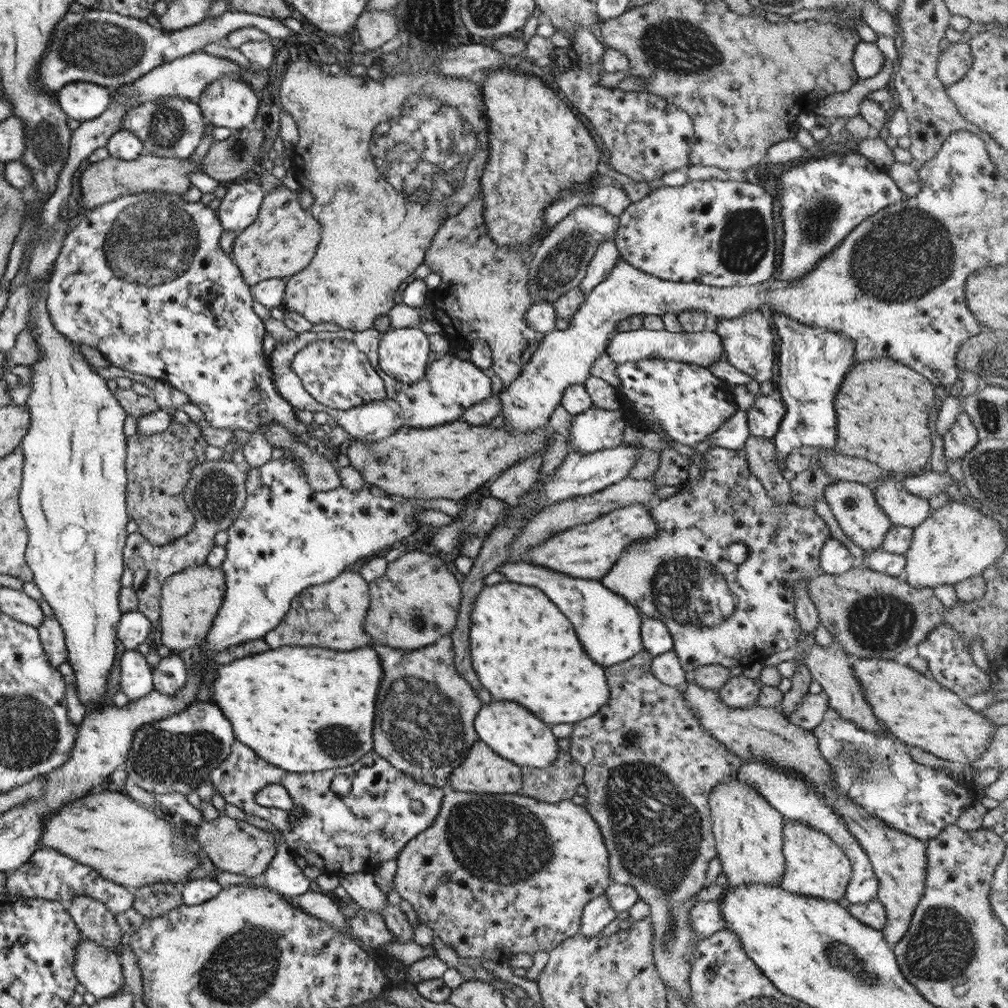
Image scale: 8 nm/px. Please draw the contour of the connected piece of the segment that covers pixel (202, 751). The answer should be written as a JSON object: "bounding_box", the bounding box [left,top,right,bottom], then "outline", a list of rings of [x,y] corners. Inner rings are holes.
{"bounding_box":[124,702,233,796],"outline":[[[193,702],[179,714],[169,714],[159,722],[147,722],[135,730],[124,762],[127,780],[148,793],[179,792],[187,796],[227,758],[233,741],[231,724],[217,704]]]}

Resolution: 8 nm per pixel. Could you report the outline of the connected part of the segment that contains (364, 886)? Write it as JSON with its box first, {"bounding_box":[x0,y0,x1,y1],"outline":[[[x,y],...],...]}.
{"bounding_box":[340,872,386,915],"outline":[[[370,872],[340,875],[340,886],[353,900],[353,906],[381,915],[386,896],[376,887]]]}

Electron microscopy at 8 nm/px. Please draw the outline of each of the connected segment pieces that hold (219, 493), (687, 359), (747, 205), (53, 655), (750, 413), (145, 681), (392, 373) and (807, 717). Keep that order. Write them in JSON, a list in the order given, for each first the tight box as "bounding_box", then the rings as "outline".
[{"bounding_box":[122,458,245,641],"outline":[[[220,458],[205,461],[204,464],[195,466],[195,469],[191,470],[190,478],[183,486],[185,505],[189,507],[189,511],[193,515],[193,526],[185,536],[175,538],[163,546],[153,546],[136,530],[126,536],[122,550],[123,564],[124,568],[129,568],[133,572],[133,581],[131,581],[130,587],[137,594],[137,600],[139,600],[136,611],[150,620],[152,641],[159,631],[159,599],[163,581],[171,574],[184,568],[205,563],[206,556],[214,546],[213,536],[219,530],[227,530],[244,505],[245,480],[241,468],[235,465],[232,460]]]},{"bounding_box":[605,328,726,369],"outline":[[[629,328],[626,332],[609,335],[605,353],[616,365],[625,362],[636,362],[649,358],[670,359],[671,361],[688,363],[707,369],[720,359],[726,361],[722,338],[715,332],[669,333],[664,329],[649,331],[643,328]]]},{"bounding_box":[613,179,775,288],"outline":[[[741,179],[689,180],[685,185],[667,185],[649,191],[647,196],[625,207],[619,215],[613,239],[623,262],[659,280],[725,288],[759,284],[775,272],[772,197],[763,187]]]},{"bounding_box":[36,617,67,670],"outline":[[[45,617],[36,629],[47,662],[59,670],[60,664],[67,659],[63,631],[61,631],[59,623],[54,617]]]},{"bounding_box":[745,394,785,439],"outline":[[[759,394],[745,412],[748,433],[755,437],[773,439],[779,422],[783,419],[784,411],[785,408],[781,400]]]},{"bounding_box":[119,649,153,701],"outline":[[[125,649],[119,656],[119,691],[131,701],[145,696],[153,689],[151,668],[143,655]]]},{"bounding_box":[376,325,430,383],"outline":[[[417,325],[389,328],[380,333],[376,363],[390,378],[401,383],[415,383],[423,377],[430,350],[428,335],[421,332]]]},{"bounding_box":[784,692,829,731],"outline":[[[823,692],[818,694],[810,694],[803,696],[801,702],[795,705],[795,709],[791,709],[791,713],[784,716],[787,722],[791,722],[795,726],[807,731],[811,731],[817,726],[824,713],[829,710],[828,699]]]}]

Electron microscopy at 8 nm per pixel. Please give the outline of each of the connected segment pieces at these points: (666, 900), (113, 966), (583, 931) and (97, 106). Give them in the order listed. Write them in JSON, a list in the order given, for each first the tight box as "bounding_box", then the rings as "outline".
[{"bounding_box":[568,649,740,1005],"outline":[[[641,649],[637,654],[605,668],[605,678],[609,685],[609,696],[607,702],[599,708],[599,712],[591,718],[585,718],[573,723],[572,731],[569,736],[568,751],[571,757],[583,766],[583,780],[587,794],[584,796],[584,806],[587,813],[591,815],[593,821],[597,824],[598,830],[601,833],[602,842],[608,853],[608,872],[609,877],[616,884],[623,884],[635,890],[638,899],[642,900],[649,906],[648,919],[651,922],[653,930],[653,938],[651,939],[652,960],[655,970],[661,977],[664,988],[671,988],[679,996],[679,1000],[685,1005],[685,1000],[689,1000],[689,968],[691,968],[694,958],[695,931],[689,927],[689,910],[696,905],[696,902],[691,900],[691,896],[695,896],[704,887],[705,870],[707,864],[716,856],[714,841],[712,835],[712,827],[710,822],[710,809],[707,798],[713,790],[713,786],[717,786],[723,778],[733,778],[737,772],[737,767],[740,765],[740,760],[725,746],[715,741],[703,727],[697,723],[697,717],[693,717],[687,701],[683,699],[683,694],[678,692],[673,686],[667,686],[659,681],[651,672],[652,656],[645,650]]]},{"bounding_box":[73,937,126,1000],"outline":[[[82,937],[79,941],[73,962],[76,982],[97,1000],[113,996],[126,987],[116,953],[108,952]]]},{"bounding_box":[578,894,616,938],"outline":[[[599,894],[592,898],[583,907],[581,913],[581,925],[579,925],[578,934],[585,938],[600,936],[601,930],[615,919],[616,912],[609,906],[605,894]]]},{"bounding_box":[56,82,110,121],"outline":[[[69,82],[56,92],[61,110],[68,118],[86,121],[97,118],[110,101],[110,90],[91,82]]]}]

